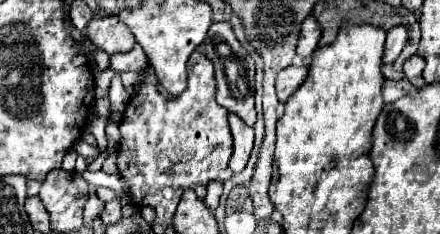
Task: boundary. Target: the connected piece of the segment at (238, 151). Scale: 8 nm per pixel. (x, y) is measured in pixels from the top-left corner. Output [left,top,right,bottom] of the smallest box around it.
[228,114,254,172]

